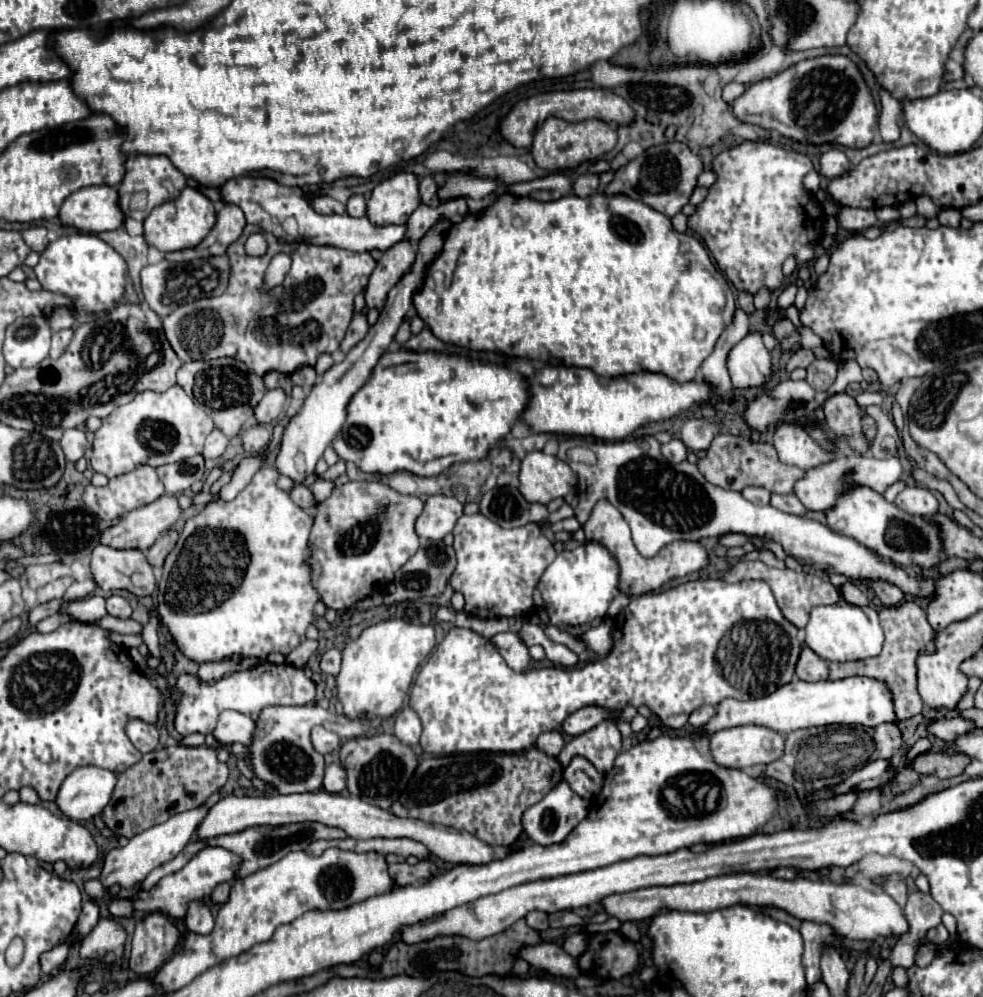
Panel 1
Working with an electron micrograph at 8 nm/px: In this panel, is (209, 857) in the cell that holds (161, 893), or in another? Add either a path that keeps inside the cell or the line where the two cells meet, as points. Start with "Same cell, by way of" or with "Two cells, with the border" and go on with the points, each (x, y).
Same cell, by way of (163, 892), (190, 889), (192, 872)

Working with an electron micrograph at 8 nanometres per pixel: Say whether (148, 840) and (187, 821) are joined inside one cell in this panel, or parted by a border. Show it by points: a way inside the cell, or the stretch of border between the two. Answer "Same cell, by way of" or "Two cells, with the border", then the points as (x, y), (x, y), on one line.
Same cell, by way of (172, 840)

